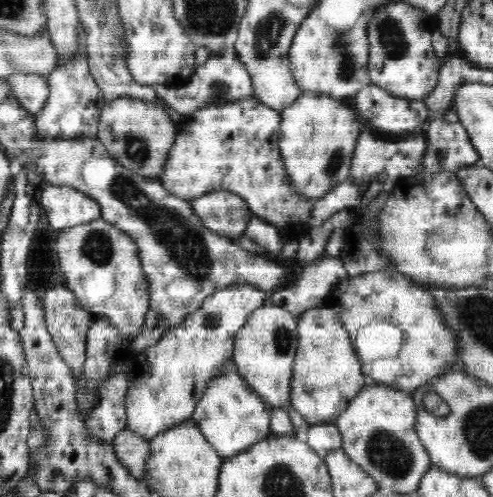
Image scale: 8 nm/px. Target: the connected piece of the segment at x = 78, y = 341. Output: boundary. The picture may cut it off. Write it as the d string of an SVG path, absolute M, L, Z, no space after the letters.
M62 286L48 288L43 298L45 322L52 342L56 345L61 359L71 369L71 373L80 376L85 364L86 339L88 330L93 324L93 316L89 311L80 308L74 294L68 288Z

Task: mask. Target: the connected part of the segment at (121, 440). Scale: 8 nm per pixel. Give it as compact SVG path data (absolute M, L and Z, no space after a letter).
M125 429L112 441L113 451L125 469L138 480L144 479L145 461L148 460L149 440L141 439L134 432Z

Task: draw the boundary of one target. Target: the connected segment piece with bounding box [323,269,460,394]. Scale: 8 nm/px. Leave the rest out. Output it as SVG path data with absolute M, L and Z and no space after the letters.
M396 270L382 272L362 272L358 276L346 278L332 289L323 306L331 307L339 314L350 338L358 334L360 328L370 326L374 320L388 320L398 326L404 334L400 354L386 362L363 364L363 373L378 385L390 386L411 394L424 383L430 382L443 372L460 368L458 364L456 334L442 321L440 309L436 309L436 298L421 285Z

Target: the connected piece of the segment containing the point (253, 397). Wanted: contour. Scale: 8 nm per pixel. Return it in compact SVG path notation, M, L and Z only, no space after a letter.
M231 360L224 365L224 372L208 383L207 390L198 401L191 420L208 441L223 457L233 457L239 452L247 451L253 444L268 439L270 431L270 412L272 407L266 403L248 386L235 369Z

